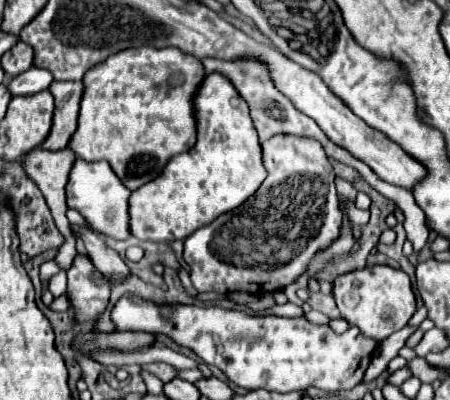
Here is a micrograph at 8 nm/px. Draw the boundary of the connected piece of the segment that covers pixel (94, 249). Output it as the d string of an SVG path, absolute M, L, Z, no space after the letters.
M71 225L71 233L73 237L81 239L87 253L89 253L89 259L93 263L93 267L101 273L105 273L107 277L111 277L115 283L127 279L129 275L129 267L125 265L125 261L111 249L105 247L105 241L103 237L91 233L91 229L87 227L81 227L81 225Z

